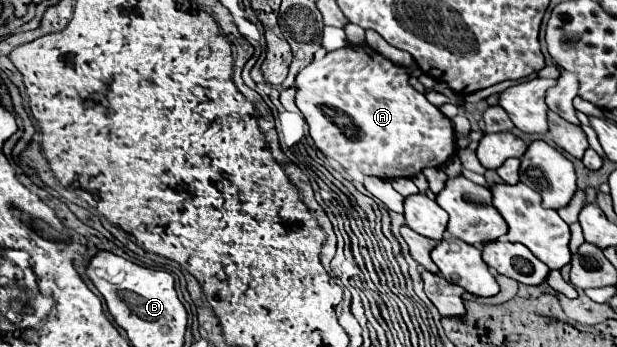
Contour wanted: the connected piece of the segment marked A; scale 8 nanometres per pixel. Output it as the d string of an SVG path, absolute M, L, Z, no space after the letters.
M346 46L314 58L296 76L296 106L304 114L310 136L320 152L334 158L346 170L360 170L368 176L384 180L412 178L424 168L444 166L456 152L456 136L452 122L408 84L404 66L398 66L376 54L370 46Z

